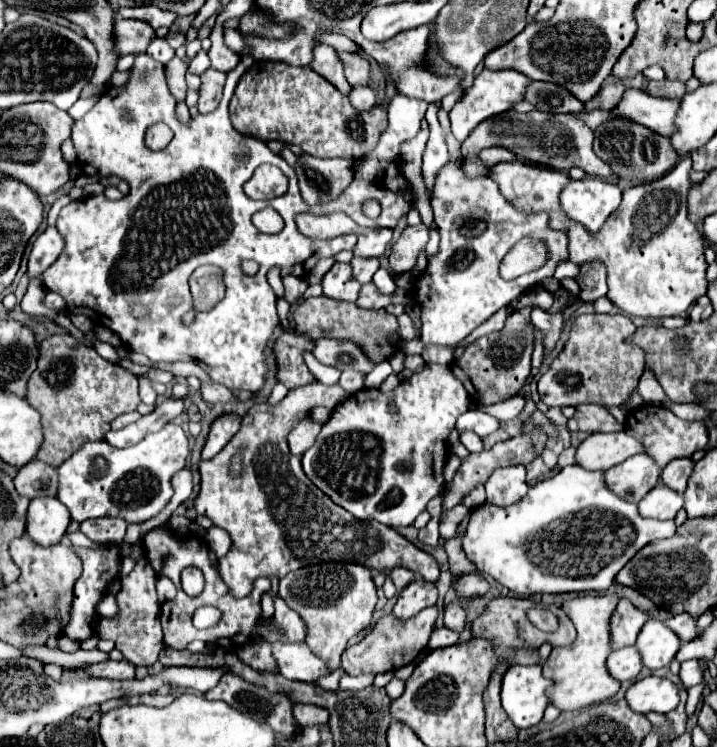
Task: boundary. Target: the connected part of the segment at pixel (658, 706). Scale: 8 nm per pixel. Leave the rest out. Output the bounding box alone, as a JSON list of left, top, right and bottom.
[626,676,680,714]

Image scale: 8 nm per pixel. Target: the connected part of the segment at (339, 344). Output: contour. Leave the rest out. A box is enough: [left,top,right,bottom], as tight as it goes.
[312,338,374,374]

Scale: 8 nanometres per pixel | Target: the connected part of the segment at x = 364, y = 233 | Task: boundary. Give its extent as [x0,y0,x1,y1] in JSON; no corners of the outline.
[354,228,392,256]

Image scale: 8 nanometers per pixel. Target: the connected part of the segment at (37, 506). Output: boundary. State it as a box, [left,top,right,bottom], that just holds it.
[28,496,70,546]

